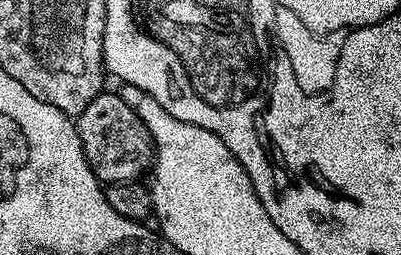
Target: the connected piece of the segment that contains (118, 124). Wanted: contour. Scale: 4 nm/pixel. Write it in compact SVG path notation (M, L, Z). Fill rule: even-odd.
M103 90L96 96L87 106L87 110L83 110L83 114L76 117L77 133L83 142L83 150L87 162L91 166L91 170L96 174L97 179L106 185L118 184L121 181L136 181L141 175L140 172L150 167L155 159L155 149L153 147L153 139L147 130L147 126L139 118L136 107L128 104L124 98L116 91L109 92Z

